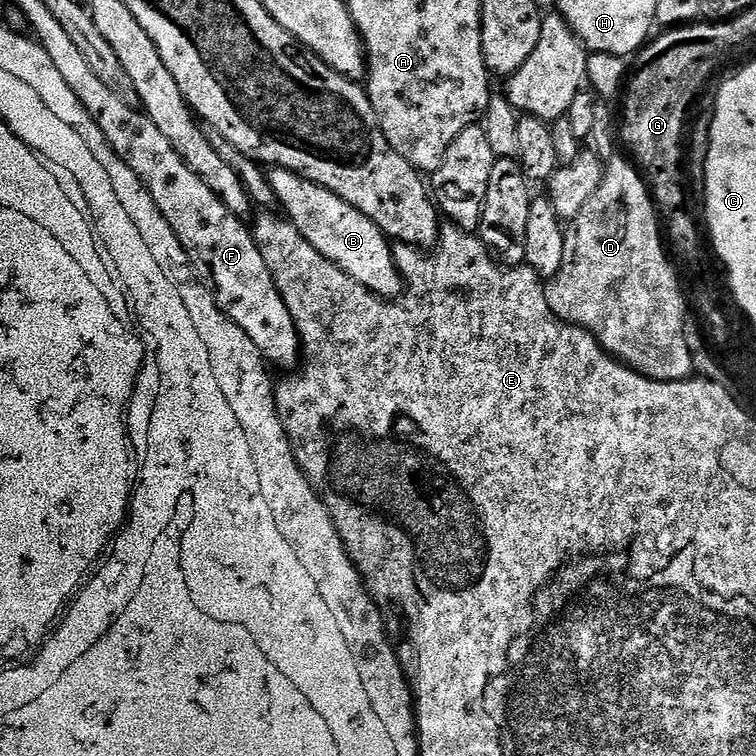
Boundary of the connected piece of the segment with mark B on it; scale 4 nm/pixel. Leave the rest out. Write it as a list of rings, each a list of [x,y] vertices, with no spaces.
[[[273,167],[268,172],[268,181],[276,195],[276,203],[282,209],[283,215],[291,220],[302,238],[318,250],[334,266],[338,266],[354,282],[366,286],[374,295],[381,298],[396,298],[402,292],[402,277],[396,269],[396,259],[392,257],[393,245],[389,237],[384,235],[362,210],[350,206],[338,194],[310,182],[299,176],[297,172],[291,172],[285,168]]]

